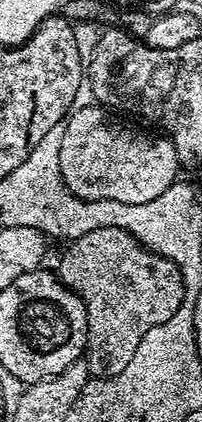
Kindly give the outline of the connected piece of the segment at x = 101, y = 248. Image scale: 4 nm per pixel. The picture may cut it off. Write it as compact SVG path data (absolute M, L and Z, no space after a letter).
M118 227L95 229L83 237L72 240L55 266L55 274L71 291L77 292L87 309L87 341L83 362L89 366L90 375L110 375L127 369L139 341L147 337L155 325L163 325L183 301L185 286L181 274L170 259L149 251L134 235Z

